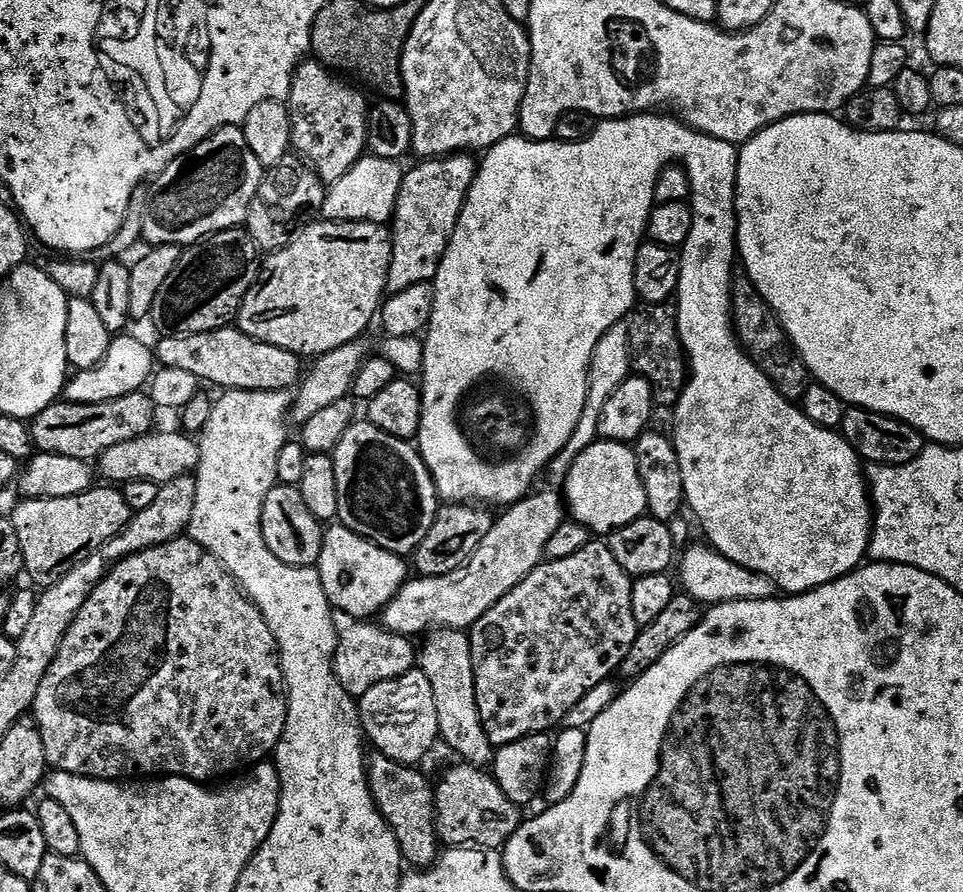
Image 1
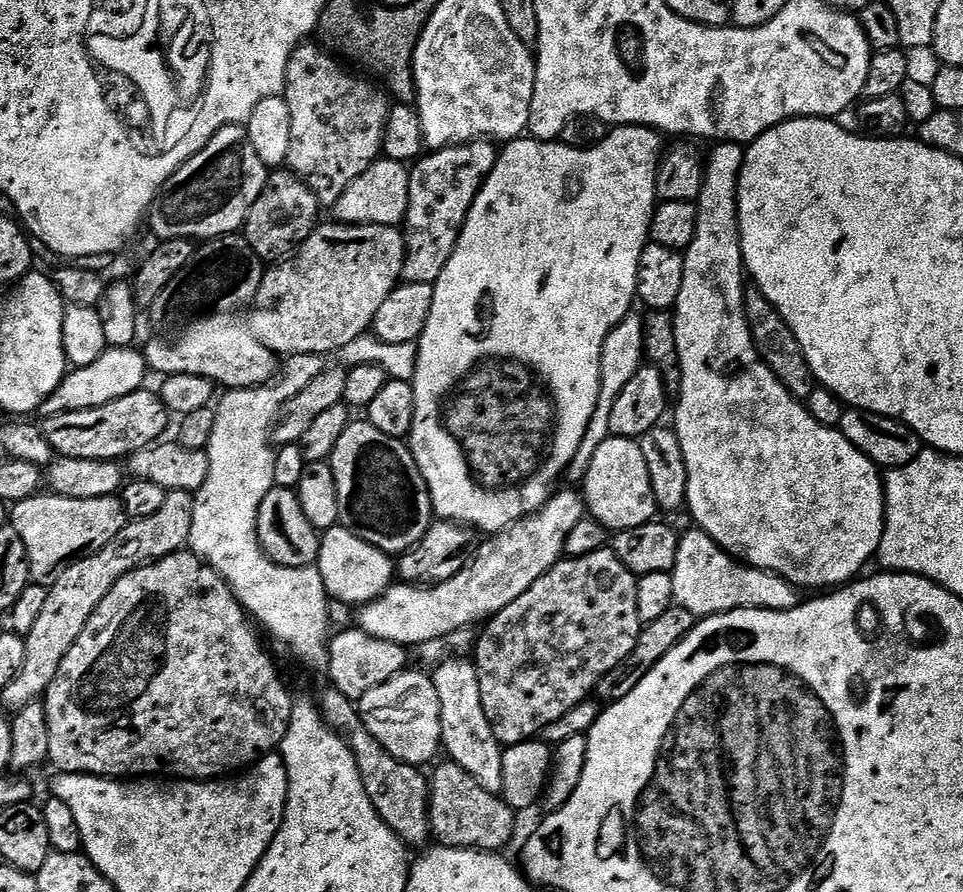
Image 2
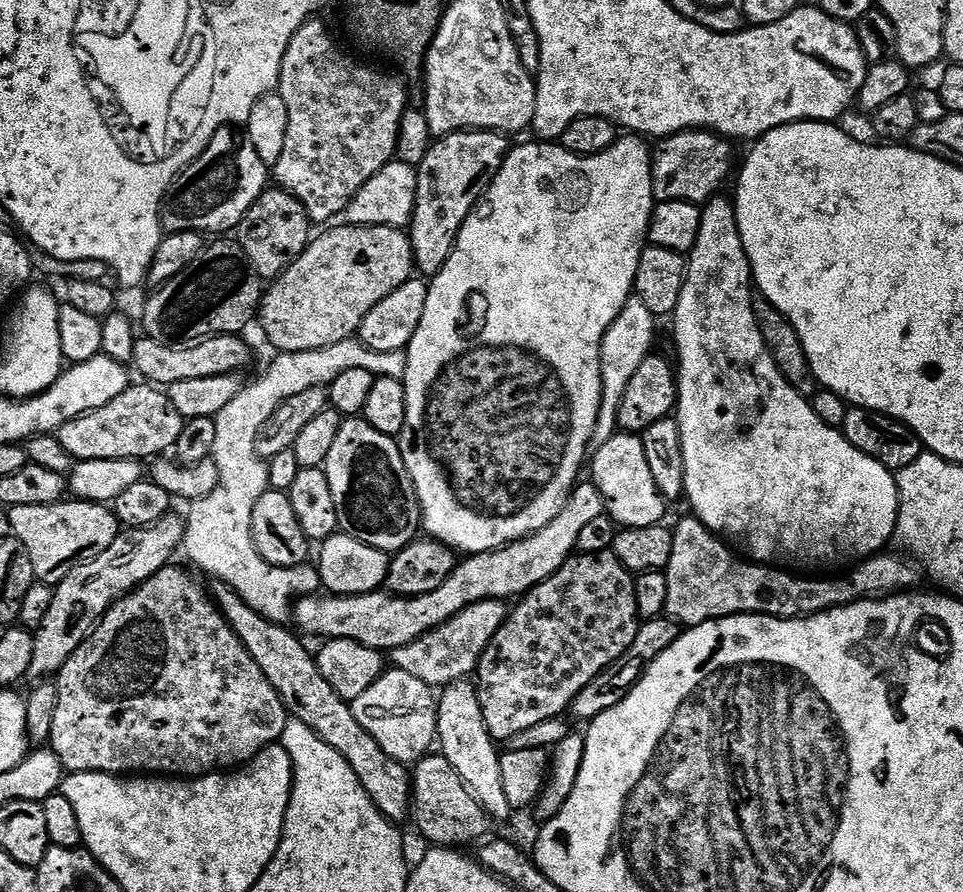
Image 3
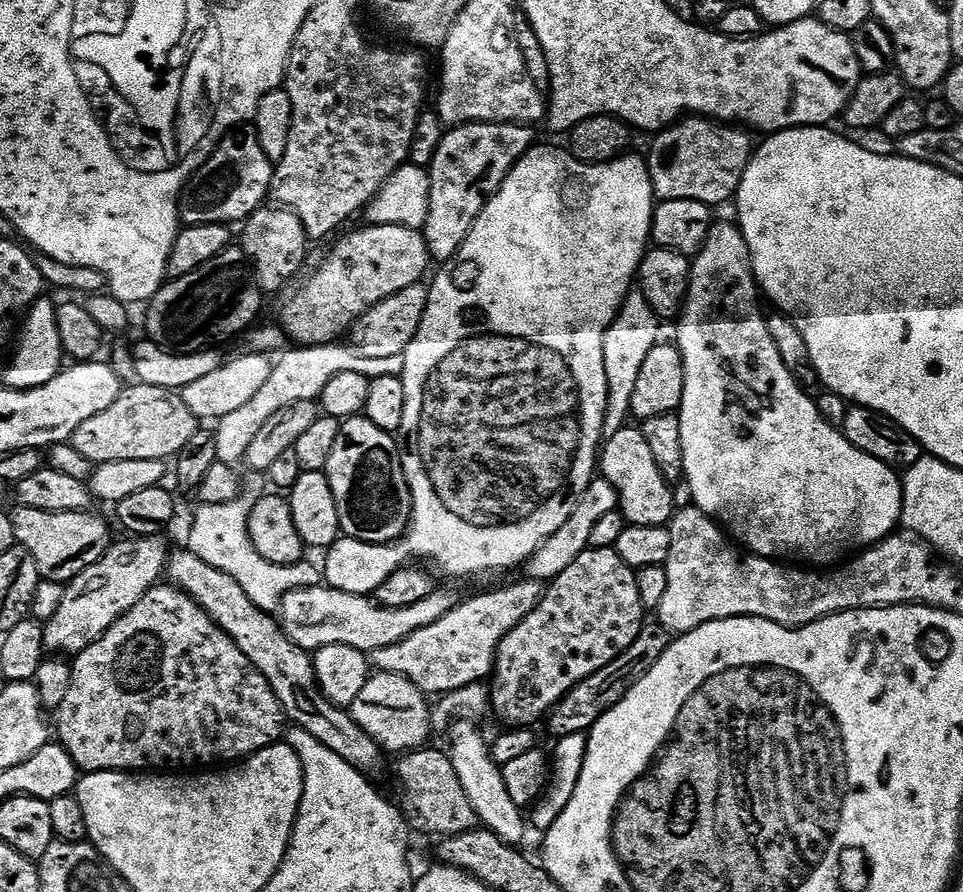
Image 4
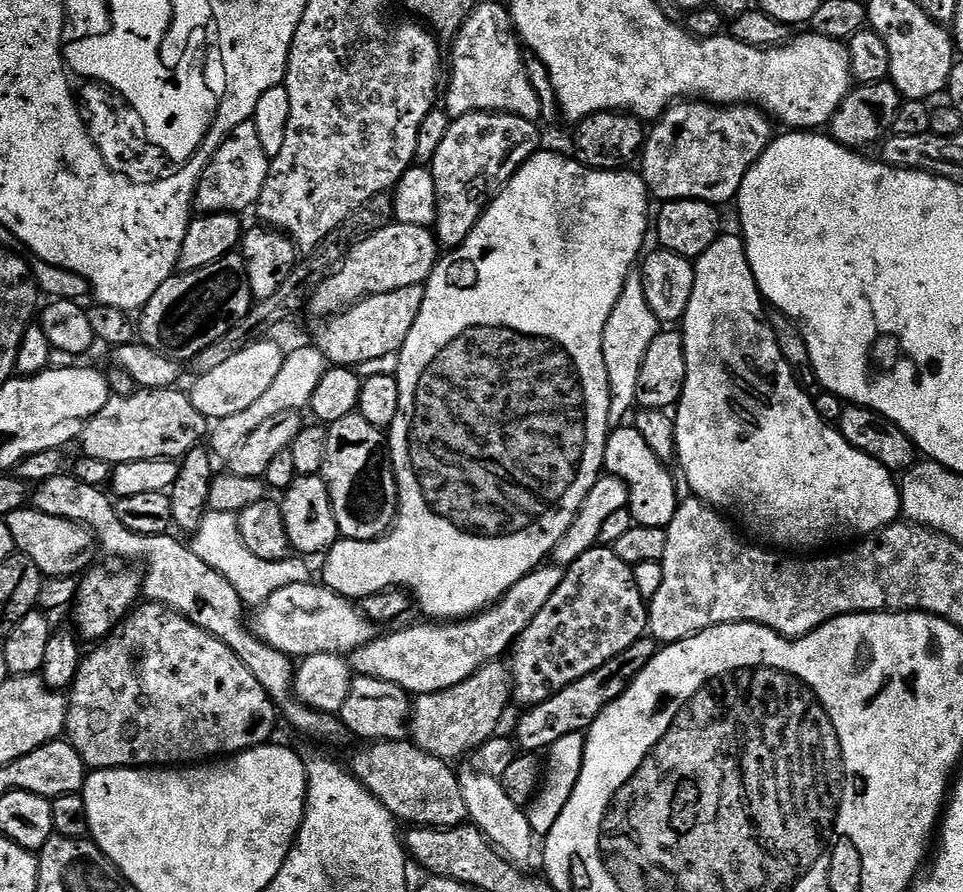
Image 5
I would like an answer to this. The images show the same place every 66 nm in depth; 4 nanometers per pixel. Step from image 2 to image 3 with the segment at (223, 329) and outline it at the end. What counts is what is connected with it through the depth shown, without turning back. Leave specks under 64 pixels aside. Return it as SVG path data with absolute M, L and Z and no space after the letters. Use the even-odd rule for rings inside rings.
M239 335L207 336L205 340L197 340L195 344L159 344L157 340L137 339L132 351L132 364L141 372L143 379L153 386L167 386L174 382L186 382L189 378L210 378L211 376L230 376L243 373L243 368L252 360L252 352L248 344Z

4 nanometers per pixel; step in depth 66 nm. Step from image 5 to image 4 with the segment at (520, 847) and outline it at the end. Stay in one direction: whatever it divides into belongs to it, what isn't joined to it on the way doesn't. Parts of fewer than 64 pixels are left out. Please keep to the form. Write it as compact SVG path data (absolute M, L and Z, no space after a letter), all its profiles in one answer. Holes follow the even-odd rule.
M456 722L451 725L450 755L454 774L458 778L462 790L466 790L466 798L470 798L470 806L476 811L477 821L508 844L519 845L521 843L519 840L524 836L524 824L526 828L525 813L520 806L510 800L501 769L492 761L489 741L487 739L484 741L483 734L476 727L477 725L472 722Z

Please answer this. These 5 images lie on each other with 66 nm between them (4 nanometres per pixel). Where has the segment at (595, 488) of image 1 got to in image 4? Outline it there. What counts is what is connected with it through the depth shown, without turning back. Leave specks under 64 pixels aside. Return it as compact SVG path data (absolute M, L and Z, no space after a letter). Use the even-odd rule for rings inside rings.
M625 426L611 433L603 441L598 453L598 468L603 479L614 486L618 497L618 508L624 511L625 521L638 526L664 526L674 515L672 508L672 492L669 481L664 479L658 470L654 456L650 454L650 446L646 446L646 438L639 427Z

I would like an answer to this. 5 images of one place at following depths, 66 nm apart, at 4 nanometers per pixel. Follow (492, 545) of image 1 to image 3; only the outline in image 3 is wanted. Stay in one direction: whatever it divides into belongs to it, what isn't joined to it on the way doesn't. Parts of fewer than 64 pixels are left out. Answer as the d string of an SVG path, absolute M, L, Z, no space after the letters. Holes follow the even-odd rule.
M591 482L577 483L563 510L548 526L533 533L532 536L523 536L521 540L512 541L505 548L495 548L493 552L477 552L461 559L457 563L456 569L450 574L450 578L446 578L446 582L443 582L438 590L433 590L421 596L395 596L387 590L363 592L360 596L337 596L335 594L301 596L294 604L294 621L296 620L297 624L295 624L295 627L305 637L320 636L319 638L324 640L353 640L362 646L370 646L381 650L406 646L417 640L422 634L442 626L450 618L454 618L454 614L466 610L466 606L477 604L483 600L508 602L511 601L511 596L519 598L525 592L529 592L532 589L532 580L537 580L540 584L546 578L550 578L577 551L576 543L584 527L592 519L603 517L605 512L604 499L596 485Z

